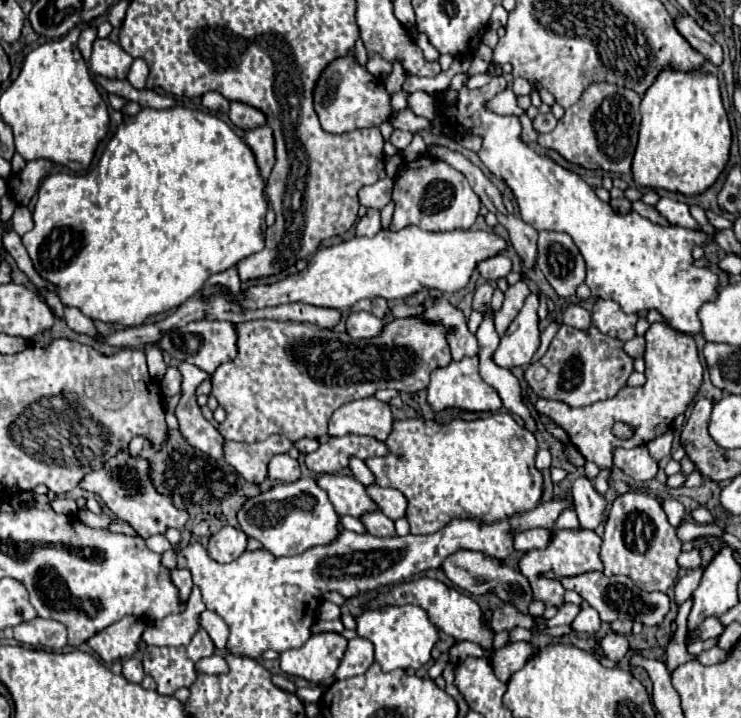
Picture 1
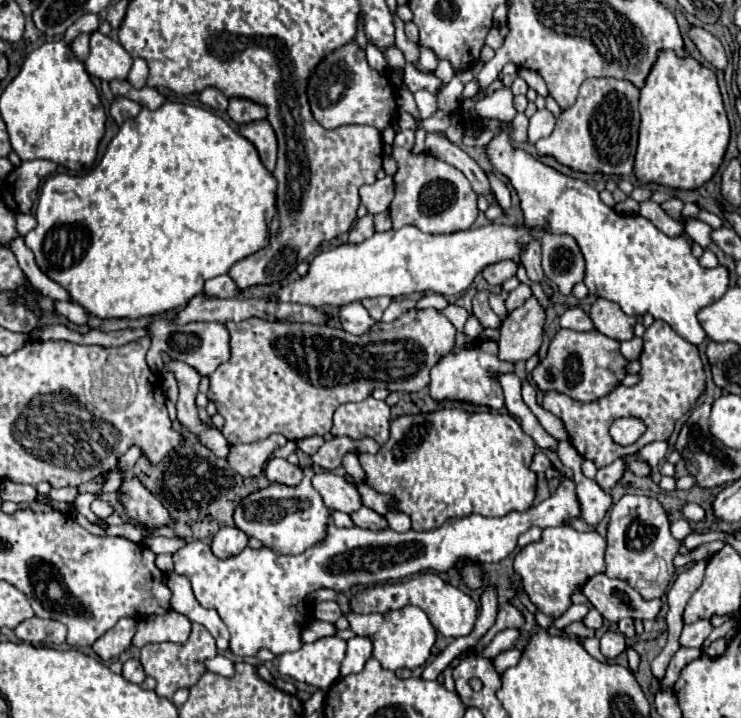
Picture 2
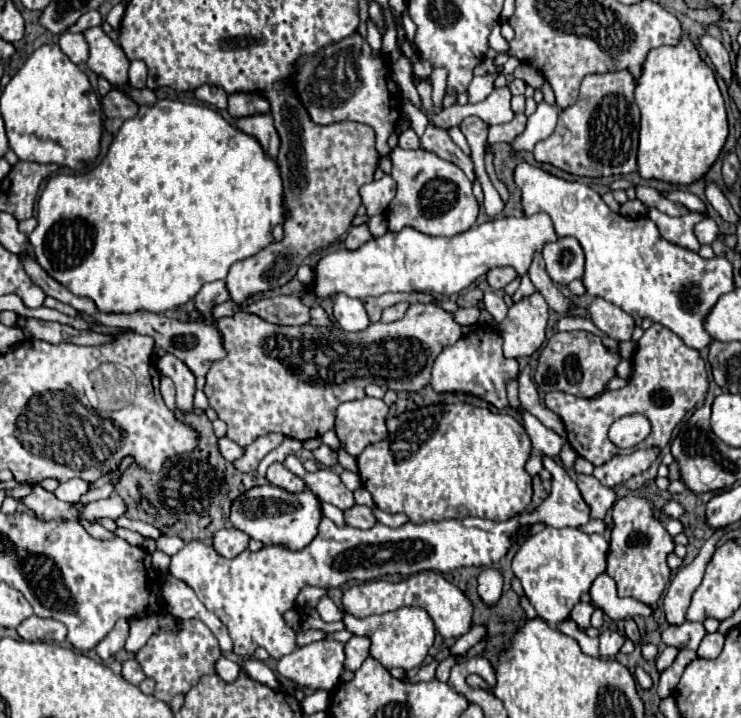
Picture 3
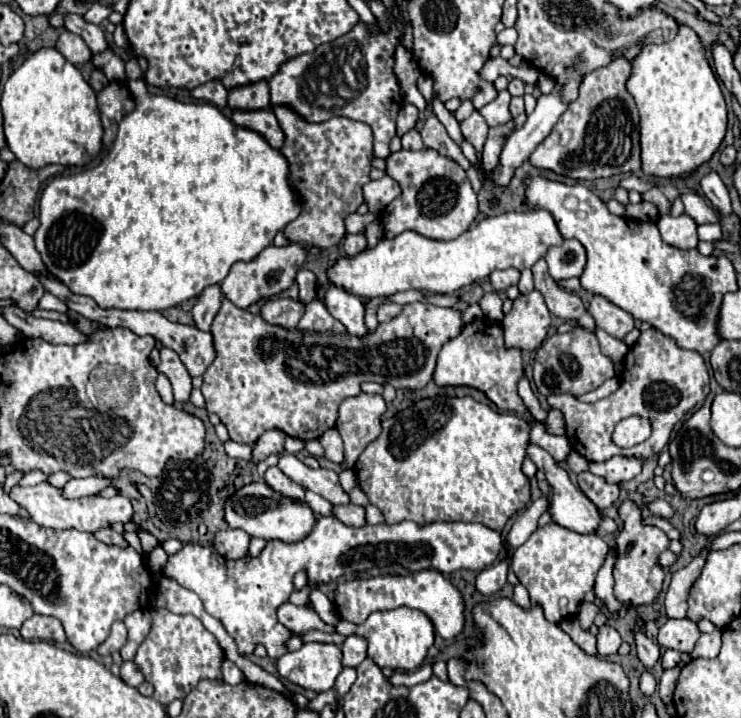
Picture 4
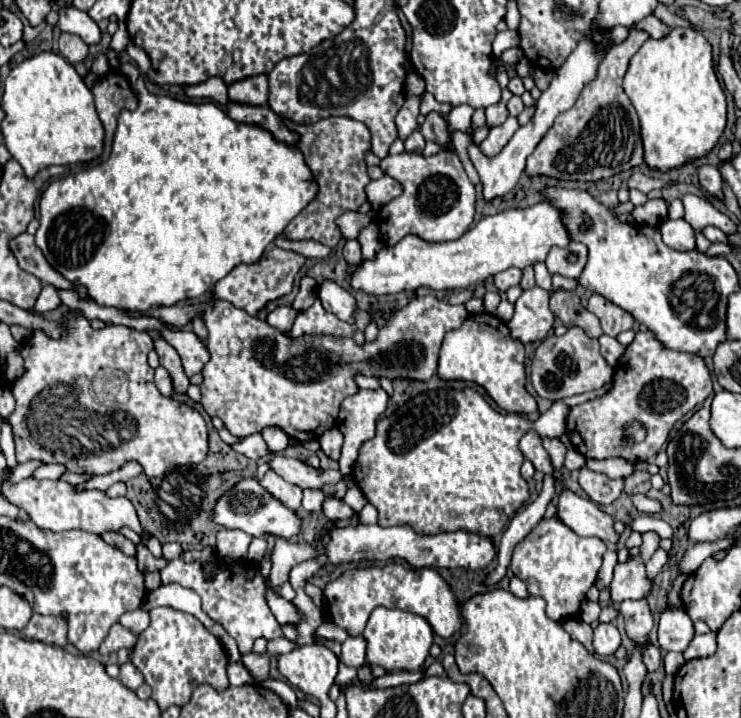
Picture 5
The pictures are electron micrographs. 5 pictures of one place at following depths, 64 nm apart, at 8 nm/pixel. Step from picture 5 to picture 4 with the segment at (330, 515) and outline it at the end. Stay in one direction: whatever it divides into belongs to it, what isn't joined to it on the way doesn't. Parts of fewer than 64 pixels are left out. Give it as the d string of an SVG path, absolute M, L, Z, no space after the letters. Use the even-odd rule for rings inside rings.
M346 504L346 506L332 506L332 516L338 518L340 522L348 524L348 526L364 526L366 518L364 518L364 508L354 506L354 504Z

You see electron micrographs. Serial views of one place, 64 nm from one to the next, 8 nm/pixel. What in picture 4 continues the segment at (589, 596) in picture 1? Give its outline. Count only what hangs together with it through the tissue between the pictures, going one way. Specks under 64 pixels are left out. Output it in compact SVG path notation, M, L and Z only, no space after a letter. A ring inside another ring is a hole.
M608 554L600 572L598 572L598 578L596 578L596 596L608 606L610 612L618 612L620 608L626 608L628 604L620 602L614 598L614 578L612 578L612 568L614 568L614 554Z

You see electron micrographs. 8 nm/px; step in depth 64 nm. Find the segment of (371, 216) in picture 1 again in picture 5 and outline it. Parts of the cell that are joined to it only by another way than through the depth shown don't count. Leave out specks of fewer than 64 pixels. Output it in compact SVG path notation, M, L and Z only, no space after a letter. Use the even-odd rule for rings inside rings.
M346 240L346 244L344 244L344 260L348 262L348 266L360 264L362 254L360 254L360 244L358 244L358 240Z

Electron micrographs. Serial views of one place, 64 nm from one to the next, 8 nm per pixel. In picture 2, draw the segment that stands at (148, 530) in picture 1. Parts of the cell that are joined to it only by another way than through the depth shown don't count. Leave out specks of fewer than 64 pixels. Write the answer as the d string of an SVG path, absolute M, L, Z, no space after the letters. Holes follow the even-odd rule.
M124 478L120 490L120 502L138 526L160 528L170 522L170 514L164 504L154 498L136 478Z

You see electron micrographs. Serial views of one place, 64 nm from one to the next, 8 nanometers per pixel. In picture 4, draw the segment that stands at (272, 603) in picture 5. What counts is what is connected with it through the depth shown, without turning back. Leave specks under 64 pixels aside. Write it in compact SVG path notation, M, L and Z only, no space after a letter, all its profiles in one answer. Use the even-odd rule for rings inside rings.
M284 602L276 610L280 624L284 624L288 630L302 634L308 630L322 630L322 632L332 632L334 626L328 626L320 620L320 616L314 612L310 606L294 606L290 602Z

